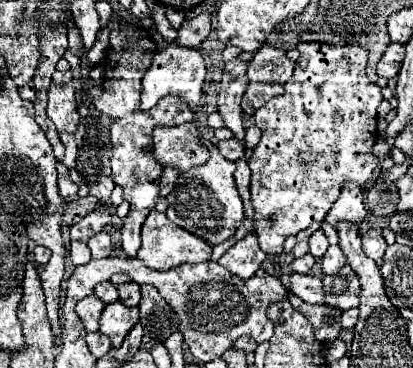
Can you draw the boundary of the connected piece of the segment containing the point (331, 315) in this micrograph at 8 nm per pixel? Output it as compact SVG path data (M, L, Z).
M289 295L289 303L309 319L309 323L313 325L313 331L315 331L315 339L319 339L323 343L323 341L333 341L339 337L339 331L341 331L339 315L341 315L341 311L327 307L327 305L303 303L295 295Z

